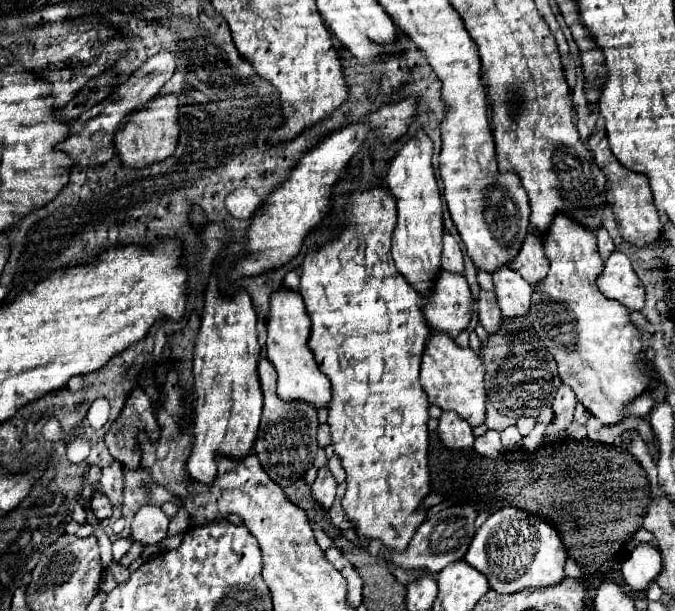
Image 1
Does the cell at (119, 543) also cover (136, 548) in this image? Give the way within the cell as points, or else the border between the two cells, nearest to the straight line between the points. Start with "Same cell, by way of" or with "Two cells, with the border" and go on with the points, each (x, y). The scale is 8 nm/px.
Two cells, with the border (119, 563), (134, 542)

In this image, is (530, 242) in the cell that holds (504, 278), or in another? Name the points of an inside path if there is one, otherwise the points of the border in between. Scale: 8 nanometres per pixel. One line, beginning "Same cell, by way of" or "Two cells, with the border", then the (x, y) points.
Two cells, with the border (510, 267), (515, 268), (517, 270), (517, 273), (520, 273), (521, 277), (523, 277), (525, 281), (528, 281), (532, 286), (534, 286), (534, 288)

